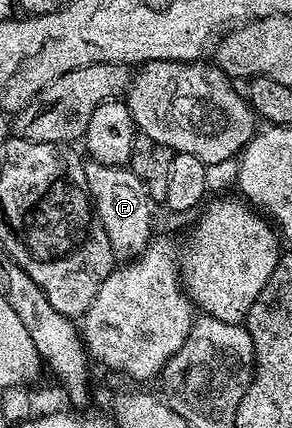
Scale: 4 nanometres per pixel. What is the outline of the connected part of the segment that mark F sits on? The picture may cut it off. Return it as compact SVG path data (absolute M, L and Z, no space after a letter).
M97 158L86 164L86 181L90 187L90 196L94 199L94 211L104 226L104 234L108 234L108 242L114 251L115 261L135 260L146 251L155 235L154 216L150 213L152 197L146 182L128 166L104 164Z

